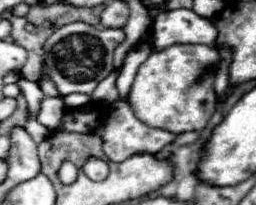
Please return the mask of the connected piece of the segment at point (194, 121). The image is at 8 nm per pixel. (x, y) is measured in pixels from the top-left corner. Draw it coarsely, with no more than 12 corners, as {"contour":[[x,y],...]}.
{"contour":[[217,46],[155,50],[129,94],[135,116],[203,132]]}

